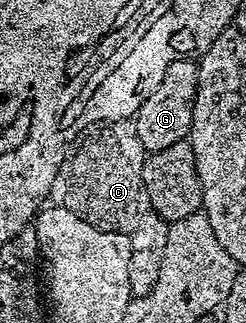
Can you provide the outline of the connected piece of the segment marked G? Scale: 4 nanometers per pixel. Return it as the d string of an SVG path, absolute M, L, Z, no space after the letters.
M194 59L174 60L165 70L165 78L161 78L157 90L153 90L153 94L145 98L145 102L133 117L137 138L141 138L144 153L165 150L165 146L173 146L173 142L181 142L190 137L198 81L199 66Z

